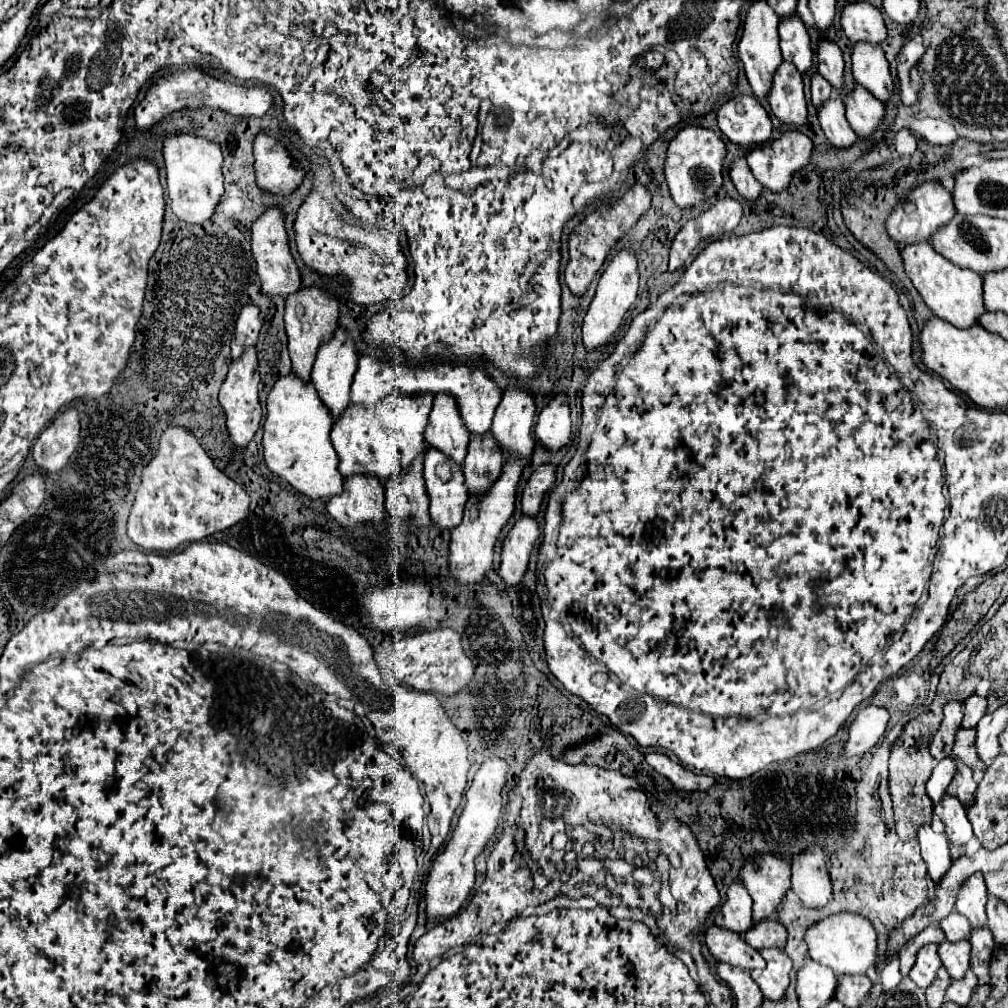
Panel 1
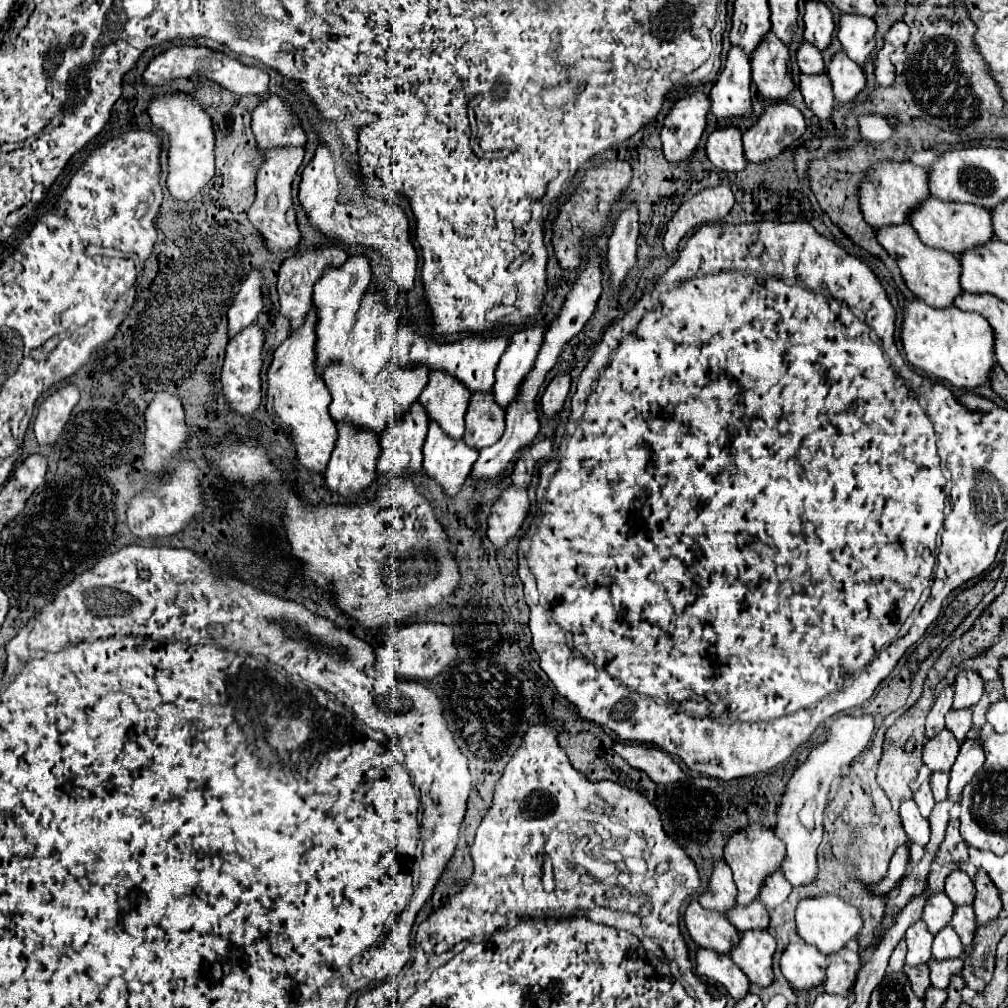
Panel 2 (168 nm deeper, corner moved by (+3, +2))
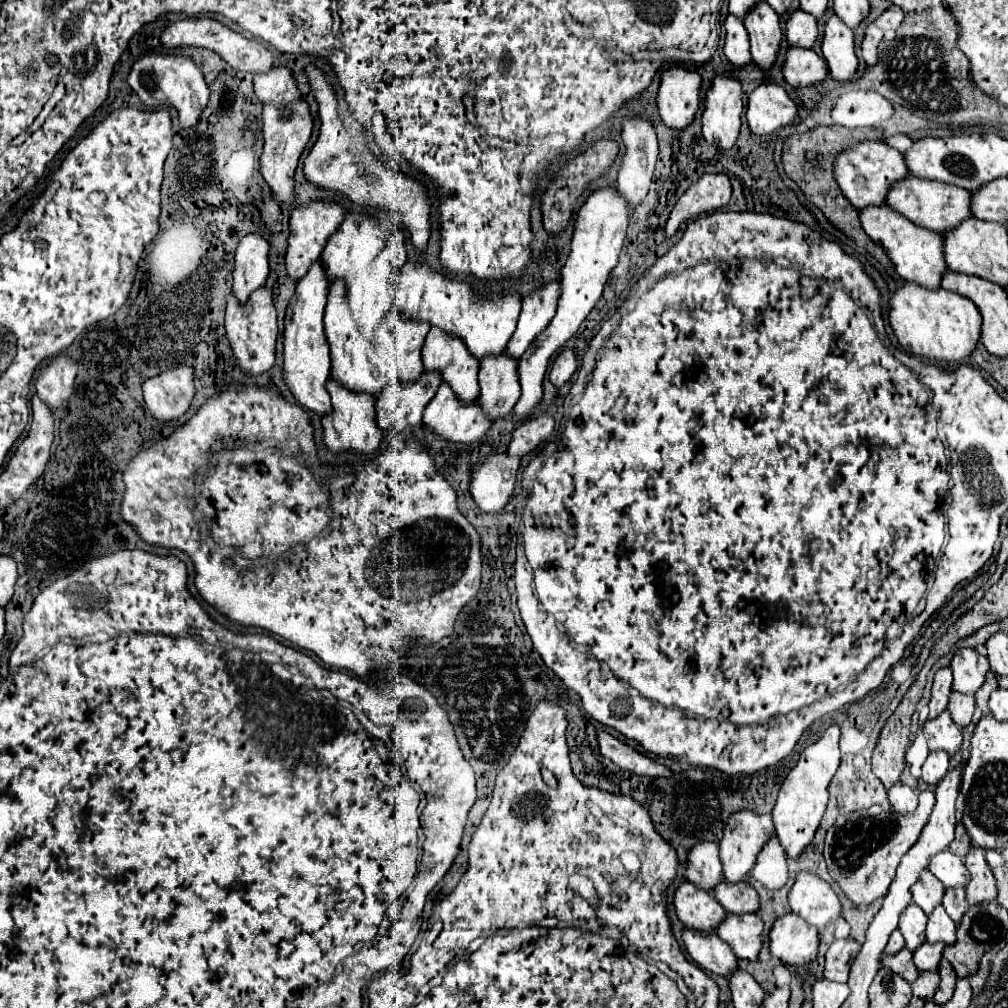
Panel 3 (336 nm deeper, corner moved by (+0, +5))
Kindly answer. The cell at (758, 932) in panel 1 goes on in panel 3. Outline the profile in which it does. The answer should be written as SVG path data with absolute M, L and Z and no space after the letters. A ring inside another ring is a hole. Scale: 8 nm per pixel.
M723 879L713 887L713 895L729 913L755 913L759 909L759 897L747 881L731 883Z

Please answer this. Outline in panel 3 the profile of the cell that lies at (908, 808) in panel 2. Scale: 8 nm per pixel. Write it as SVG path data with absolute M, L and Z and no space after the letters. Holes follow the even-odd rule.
M897 783L887 791L887 799L897 813L901 813L901 815L911 813L911 809L915 809L915 805L917 805L917 791L911 789L909 785Z

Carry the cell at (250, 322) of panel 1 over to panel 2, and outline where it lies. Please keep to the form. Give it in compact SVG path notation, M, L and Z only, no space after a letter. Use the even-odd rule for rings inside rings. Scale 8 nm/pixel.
M254 270L240 286L240 292L236 294L236 298L228 310L228 338L234 338L248 324L256 322L256 316L264 306L260 284L262 284L262 276L258 270Z

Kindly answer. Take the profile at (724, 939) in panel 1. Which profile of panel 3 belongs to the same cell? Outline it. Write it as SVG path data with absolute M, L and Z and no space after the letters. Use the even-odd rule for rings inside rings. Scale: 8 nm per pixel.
M689 881L679 883L675 889L673 905L677 917L685 927L703 933L717 929L725 915L725 909L719 905L719 901L715 901L715 895L711 891L703 891Z

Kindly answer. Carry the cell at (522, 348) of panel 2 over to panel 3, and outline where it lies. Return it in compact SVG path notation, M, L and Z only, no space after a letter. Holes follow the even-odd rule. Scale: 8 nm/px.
M551 281L539 289L533 289L523 299L523 309L517 321L517 329L507 343L507 353L511 357L521 357L531 341L549 325L551 317L555 315L557 301L559 301L559 281Z

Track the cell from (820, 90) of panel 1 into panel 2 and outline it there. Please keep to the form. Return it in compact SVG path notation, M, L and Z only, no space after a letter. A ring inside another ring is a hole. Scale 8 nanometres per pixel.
M802 42L798 54L796 54L796 62L802 70L802 74L824 74L826 66L822 60L822 54L816 52L816 48L812 48L812 44Z

